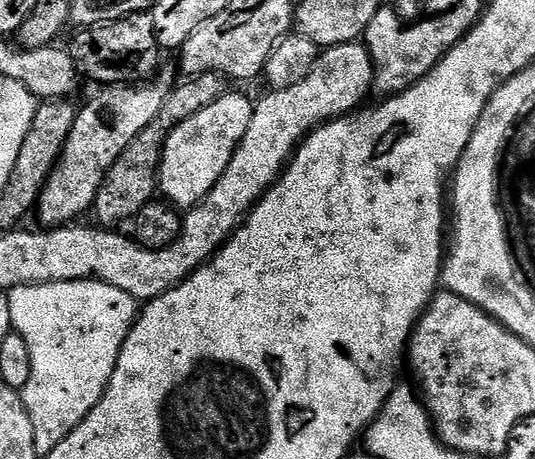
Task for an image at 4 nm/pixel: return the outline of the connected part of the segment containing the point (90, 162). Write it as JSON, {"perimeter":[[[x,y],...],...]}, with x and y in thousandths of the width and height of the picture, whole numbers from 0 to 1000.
{"perimeter":[[[301,153],[290,168],[252,185],[202,185],[187,198],[159,233],[142,244],[138,281],[123,298],[120,329],[105,353],[82,410],[75,420],[71,471],[84,497],[116,495],[133,488],[148,468],[174,458],[179,423],[198,386],[198,377],[228,342],[236,316],[295,255],[303,220],[320,203],[325,170],[314,155]]]}

